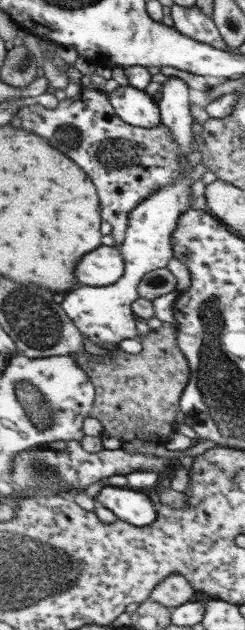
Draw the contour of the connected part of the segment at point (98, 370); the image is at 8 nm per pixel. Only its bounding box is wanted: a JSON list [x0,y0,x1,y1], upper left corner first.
[69,322,189,444]

